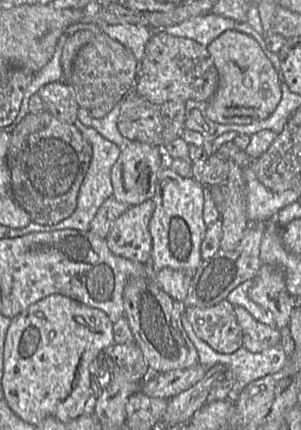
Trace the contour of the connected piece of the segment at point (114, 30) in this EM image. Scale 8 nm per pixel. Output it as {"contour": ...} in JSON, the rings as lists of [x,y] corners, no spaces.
{"contour":[[[129,23],[101,25],[99,28],[100,33],[108,35],[128,48],[139,62],[142,61],[146,45],[154,34],[153,30],[146,26]]]}

